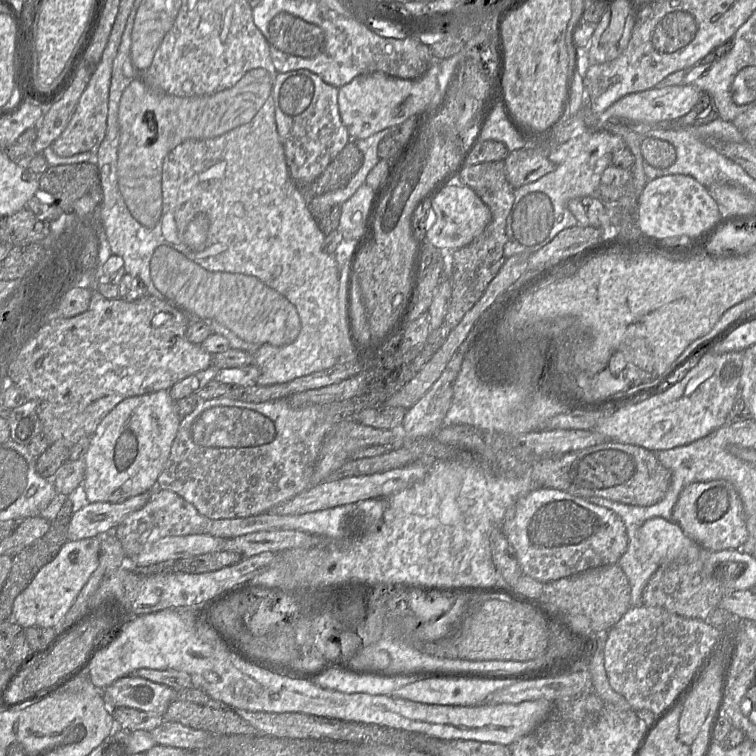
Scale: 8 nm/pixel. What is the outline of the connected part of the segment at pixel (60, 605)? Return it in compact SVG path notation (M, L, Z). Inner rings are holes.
M90 537L67 541L58 554L44 565L30 584L15 599L12 613L7 621L23 628L56 627L66 616L81 590L99 563L100 538Z

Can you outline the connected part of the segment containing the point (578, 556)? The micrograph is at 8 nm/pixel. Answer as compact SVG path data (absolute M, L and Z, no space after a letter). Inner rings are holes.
M537 488L509 509L502 529L514 549L522 573L542 583L585 570L616 564L626 551L628 536L615 512L554 488Z

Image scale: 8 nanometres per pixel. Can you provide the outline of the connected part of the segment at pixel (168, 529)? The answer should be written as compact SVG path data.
M155 487L144 507L127 515L116 527L116 535L127 556L135 556L144 547L167 536L207 534L209 518L177 493Z

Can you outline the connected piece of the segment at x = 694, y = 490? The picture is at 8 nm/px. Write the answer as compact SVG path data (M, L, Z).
M727 480L689 484L679 494L672 516L684 533L704 549L742 550L748 540L743 502L735 487Z

